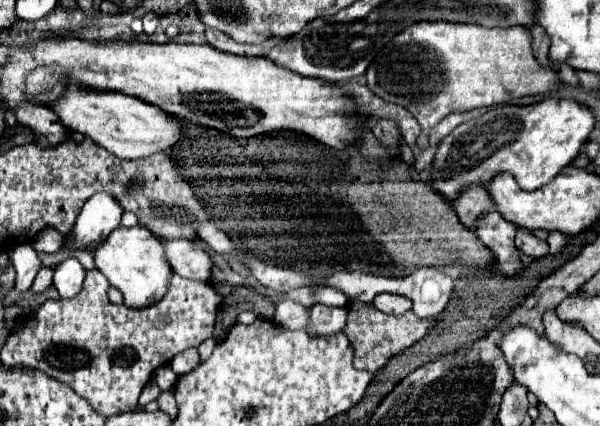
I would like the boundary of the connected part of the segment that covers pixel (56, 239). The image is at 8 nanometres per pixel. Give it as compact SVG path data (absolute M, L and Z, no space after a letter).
M45 228L37 234L37 238L33 240L33 248L37 252L57 252L63 244L63 236L53 230L53 228Z

